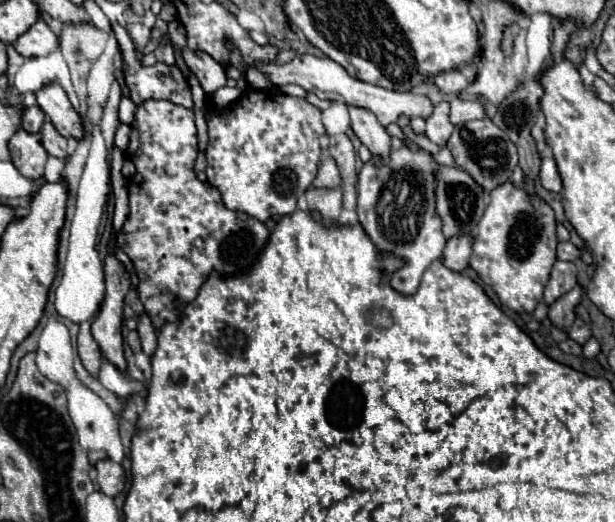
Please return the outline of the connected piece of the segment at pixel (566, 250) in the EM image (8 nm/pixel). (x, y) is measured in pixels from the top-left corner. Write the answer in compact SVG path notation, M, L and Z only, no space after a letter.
M570 241L558 243L558 257L562 261L576 261L576 259L580 259L580 249L574 247Z

